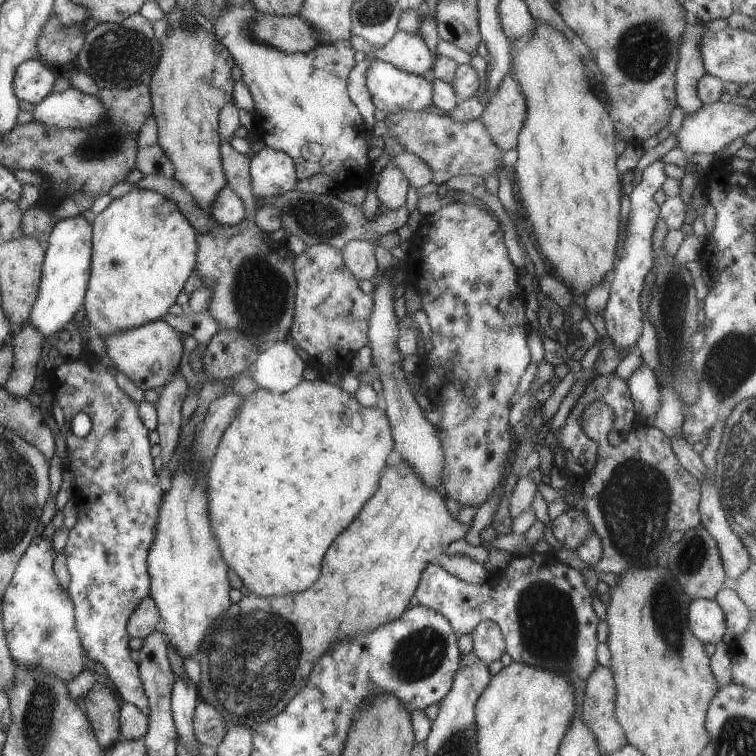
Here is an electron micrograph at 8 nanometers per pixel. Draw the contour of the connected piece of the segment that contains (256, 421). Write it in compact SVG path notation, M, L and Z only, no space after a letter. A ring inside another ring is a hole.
M303 379L298 386L290 390L276 393L272 390L258 389L252 394L244 396L242 406L238 410L236 418L232 420L230 426L224 430L222 440L211 458L206 478L206 496L208 496L208 516L212 532L216 536L218 548L224 556L228 568L234 570L244 582L243 586L249 592L258 596L284 596L290 592L302 592L310 588L322 570L322 560L330 544L344 532L344 528L358 516L362 506L376 494L378 482L380 482L380 472L386 466L386 456L394 448L394 438L390 430L388 415L382 405L366 408L355 397L353 393L346 392L338 385L316 379L314 381Z

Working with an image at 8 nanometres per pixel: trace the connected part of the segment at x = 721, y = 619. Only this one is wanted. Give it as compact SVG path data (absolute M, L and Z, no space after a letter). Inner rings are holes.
M693 599L689 606L690 630L704 644L717 644L727 631L726 617L715 599Z

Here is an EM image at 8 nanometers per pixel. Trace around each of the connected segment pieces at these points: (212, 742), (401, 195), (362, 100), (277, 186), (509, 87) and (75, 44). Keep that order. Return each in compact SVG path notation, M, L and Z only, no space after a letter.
M200 700L194 710L194 734L206 746L220 746L226 736L228 723L214 706Z
M389 162L384 170L379 174L378 186L376 188L379 204L388 210L396 210L402 204L406 204L406 194L410 182L402 174L398 166Z
M364 59L361 62L357 62L350 70L348 74L348 94L352 99L352 102L356 104L359 111L364 117L365 124L368 130L372 129L372 126L376 124L377 120L374 118L374 103L372 102L370 92L366 86L366 70L370 68L370 64L375 59Z
M270 147L251 153L249 173L253 195L262 200L294 190L298 182L294 160Z
M508 71L480 119L486 126L494 144L503 151L517 148L517 138L526 120L526 98L516 82L514 74Z
M53 11L44 22L42 34L36 42L36 50L44 63L60 71L62 66L76 59L84 46L86 32L81 23L67 27L60 24L58 18Z

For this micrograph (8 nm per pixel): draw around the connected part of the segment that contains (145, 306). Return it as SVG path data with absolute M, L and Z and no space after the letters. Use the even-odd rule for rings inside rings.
M135 185L131 191L115 198L105 210L98 213L92 228L92 270L81 306L91 332L106 338L112 336L112 332L136 328L162 318L176 302L176 297L194 271L198 256L196 238L200 232L182 214L181 205L166 198L165 194Z

